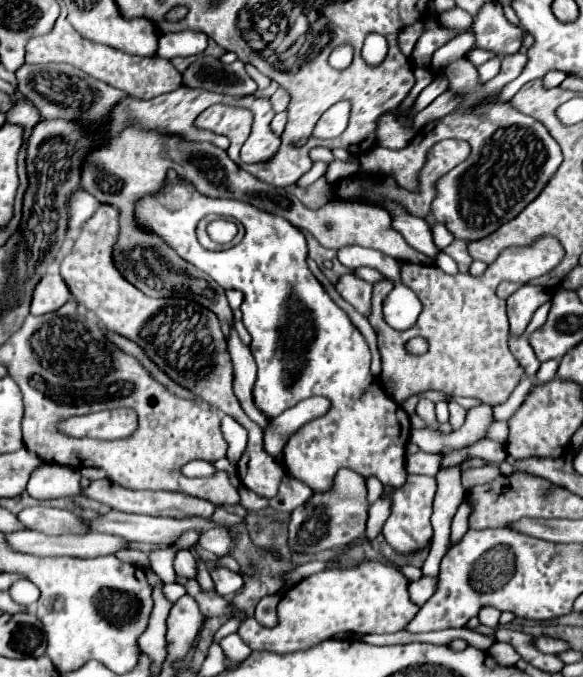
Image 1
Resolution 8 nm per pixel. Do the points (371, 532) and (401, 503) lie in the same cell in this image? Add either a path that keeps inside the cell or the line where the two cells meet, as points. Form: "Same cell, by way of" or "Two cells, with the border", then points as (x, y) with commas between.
Two cells, with the border (381, 535), (382, 528), (384, 527), (386, 520), (390, 517), (391, 514), (391, 493), (394, 493), (397, 489)

